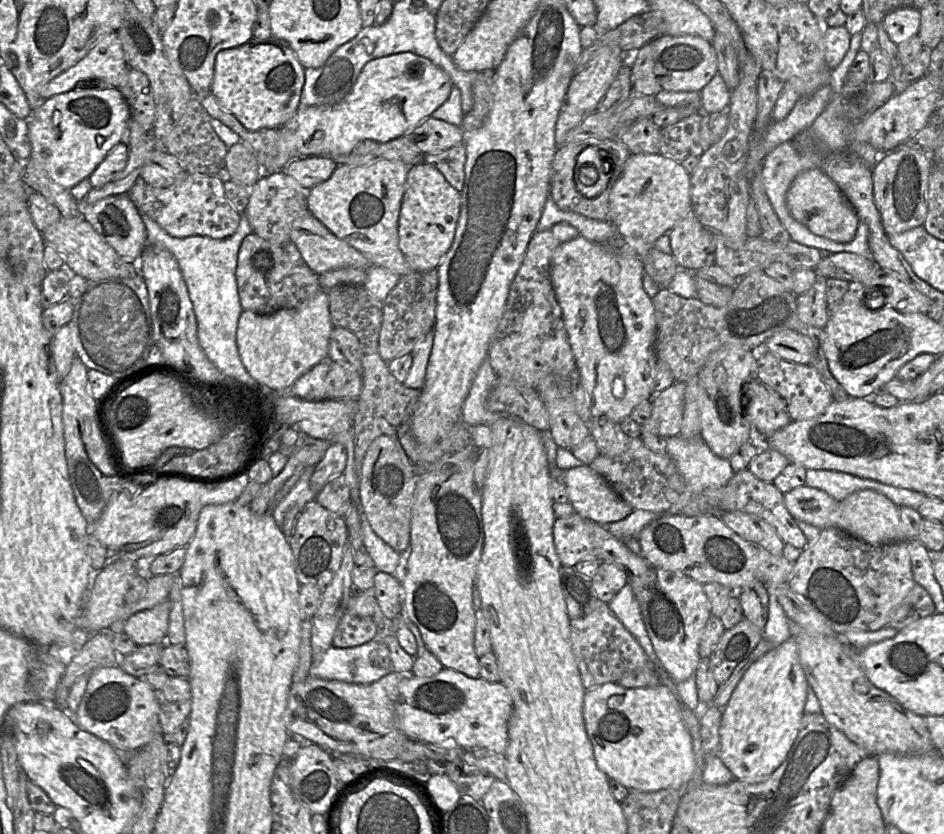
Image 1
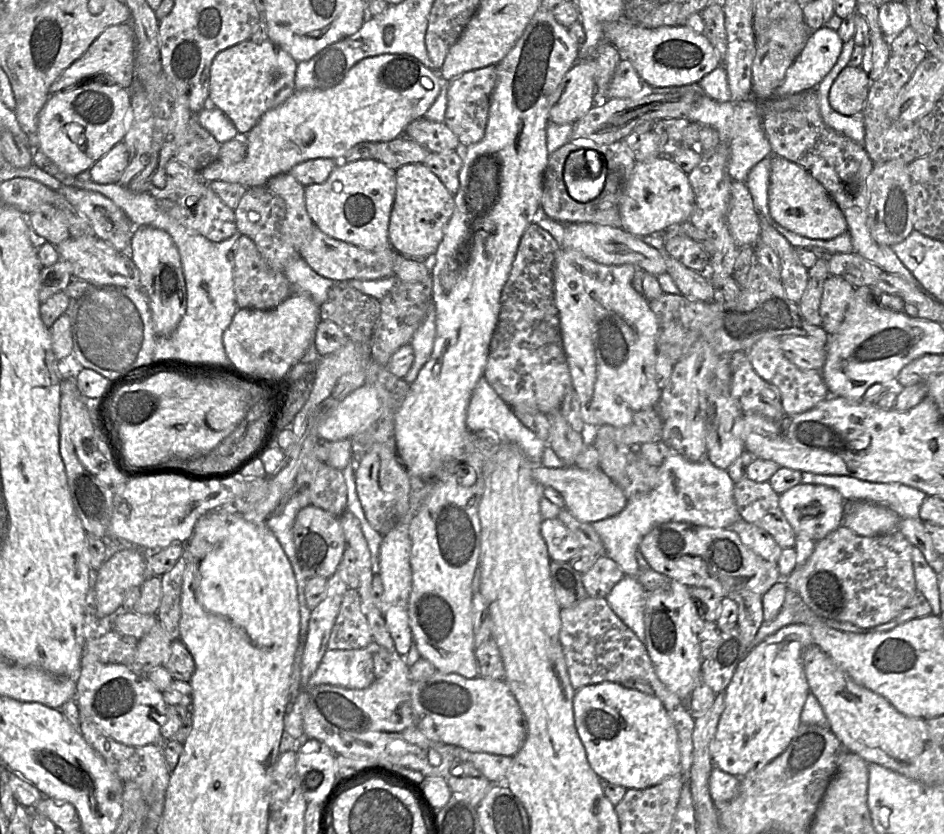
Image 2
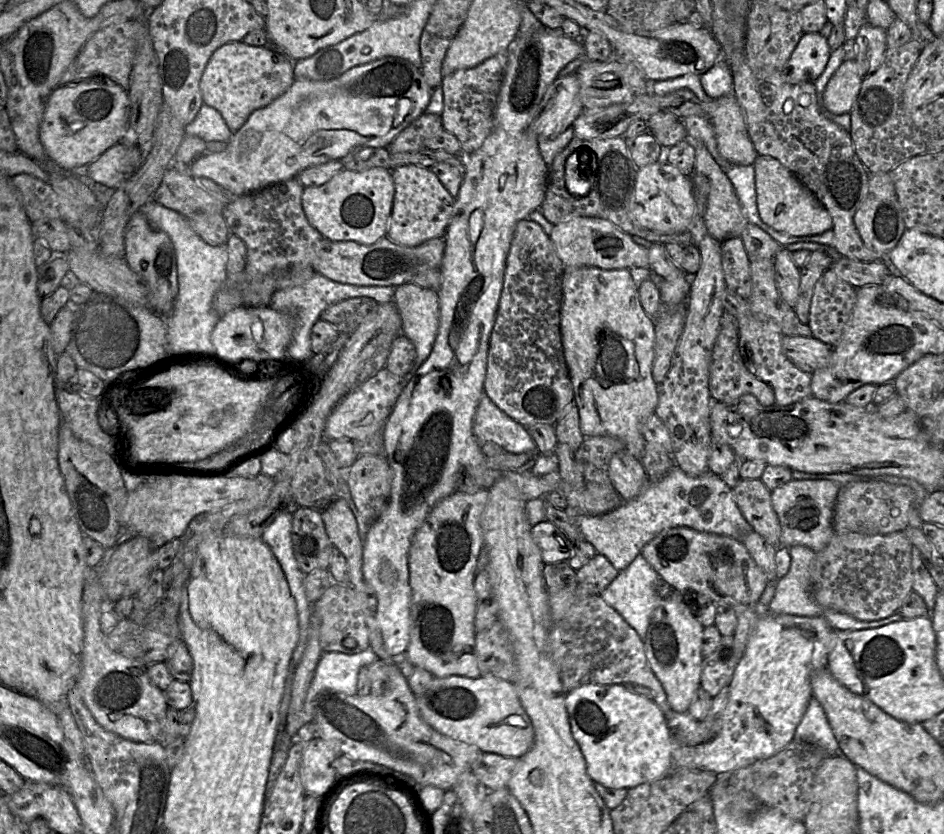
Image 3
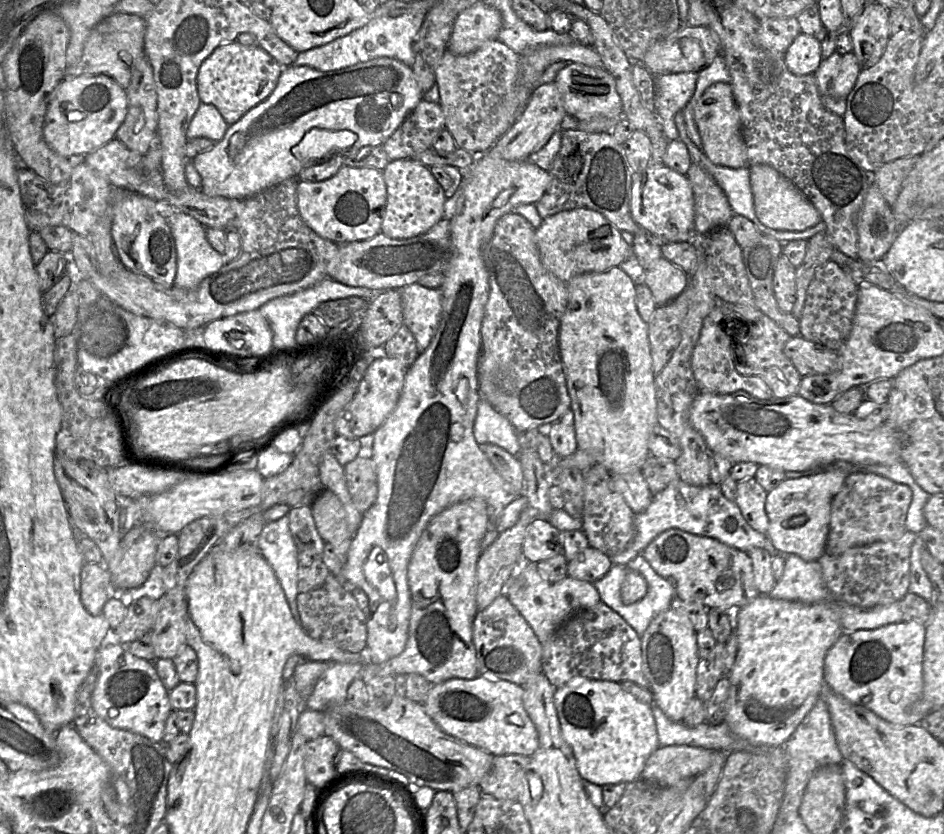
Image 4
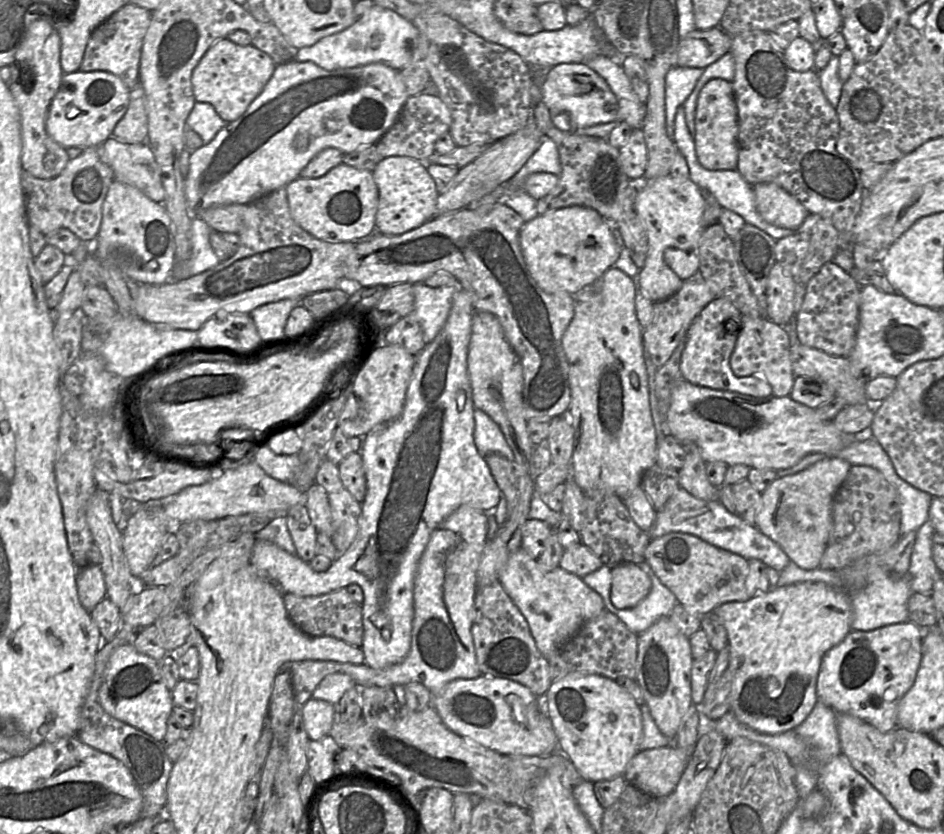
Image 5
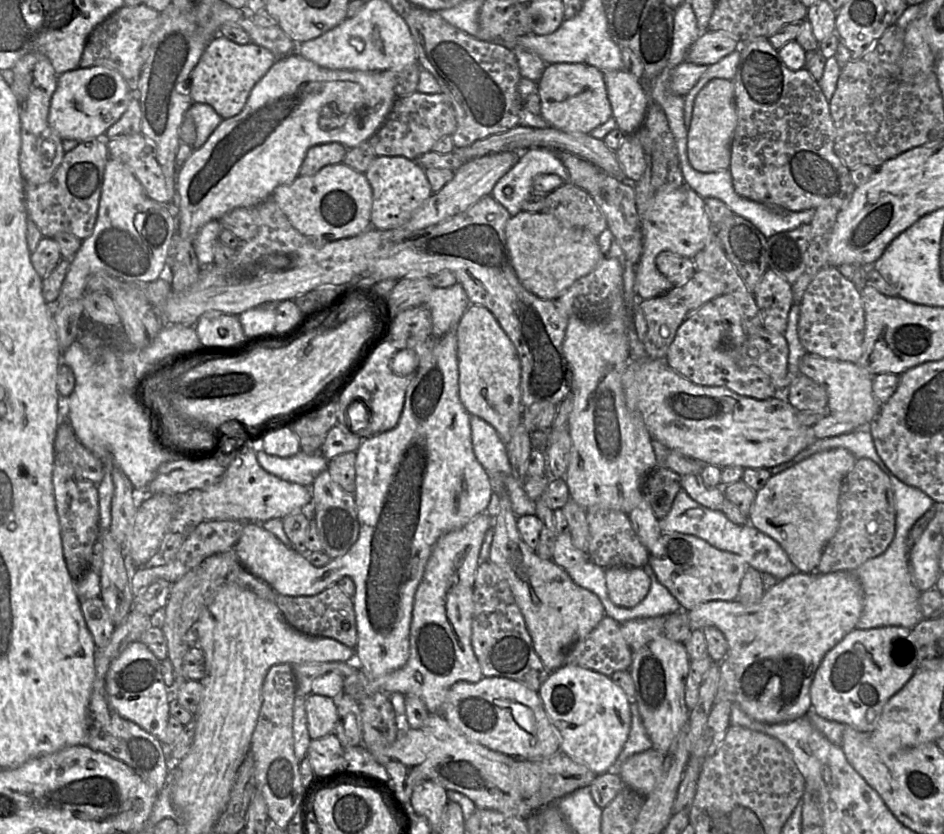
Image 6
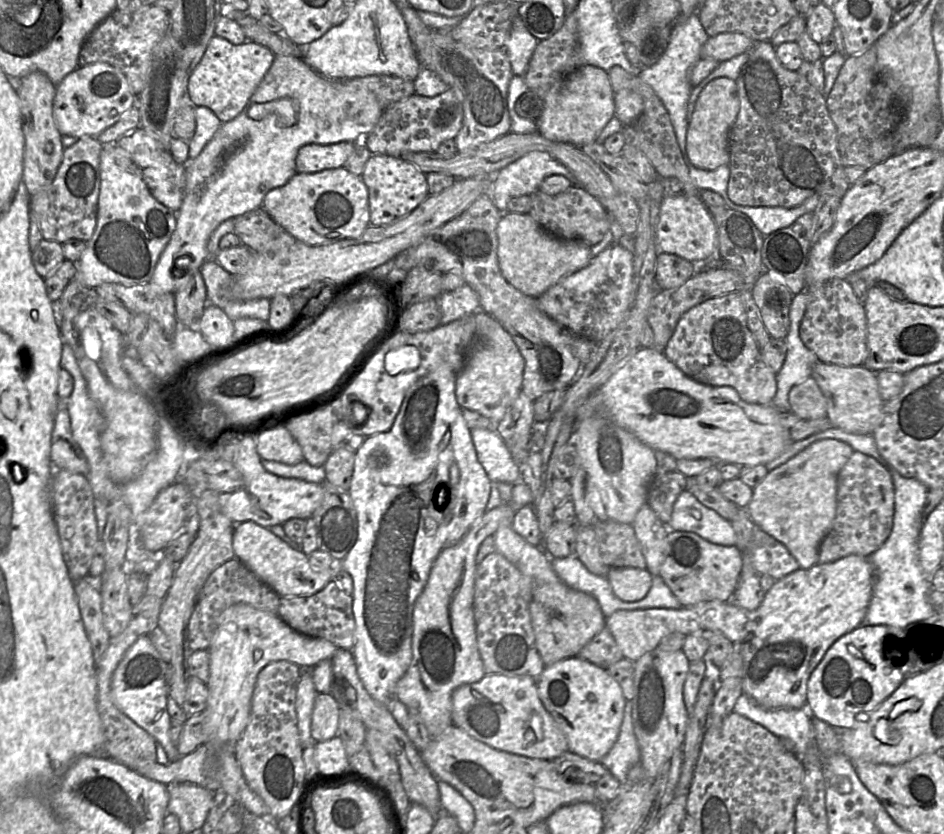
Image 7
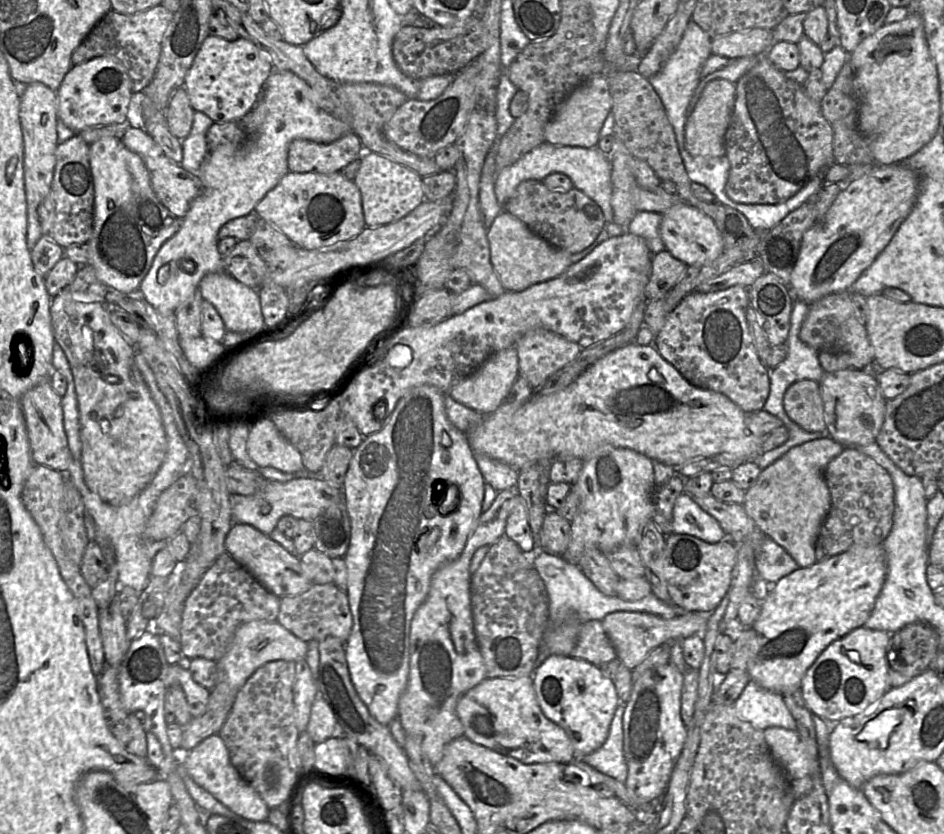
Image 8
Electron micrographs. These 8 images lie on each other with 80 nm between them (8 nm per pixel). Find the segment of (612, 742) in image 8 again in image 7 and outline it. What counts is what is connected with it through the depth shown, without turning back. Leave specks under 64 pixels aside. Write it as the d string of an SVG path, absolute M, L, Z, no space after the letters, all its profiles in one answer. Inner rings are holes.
M626 701L618 739L609 753L601 759L600 763L624 785L629 771L639 762L640 749L632 724L632 705L630 701Z

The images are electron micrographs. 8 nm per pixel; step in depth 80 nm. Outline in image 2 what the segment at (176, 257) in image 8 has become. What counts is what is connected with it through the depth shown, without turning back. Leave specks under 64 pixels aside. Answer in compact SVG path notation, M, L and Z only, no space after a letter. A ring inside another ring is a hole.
M382 54L356 63L340 83L328 89L295 91L284 103L267 111L243 137L247 153L243 161L212 162L199 176L205 182L215 180L237 183L246 188L264 184L269 179L289 171L297 164L317 158L343 160L349 151L361 142L387 142L404 134L407 126L425 116L441 90L439 71L426 67L407 54Z

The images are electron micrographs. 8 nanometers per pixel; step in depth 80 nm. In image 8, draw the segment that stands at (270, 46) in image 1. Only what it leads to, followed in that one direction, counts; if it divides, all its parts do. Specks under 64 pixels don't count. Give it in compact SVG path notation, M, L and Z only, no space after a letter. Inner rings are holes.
M209 35L203 41L185 76L184 89L188 95L192 109L204 113L214 123L238 121L256 105L262 93L263 84L272 70L273 66L270 58L251 41L242 37L228 41Z

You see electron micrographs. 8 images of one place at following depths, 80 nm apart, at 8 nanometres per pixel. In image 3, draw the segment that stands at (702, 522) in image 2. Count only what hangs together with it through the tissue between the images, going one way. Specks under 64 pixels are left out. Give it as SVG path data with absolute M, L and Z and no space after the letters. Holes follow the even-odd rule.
M677 465L658 482L648 479L648 486L639 496L623 501L610 512L598 516L571 515L578 523L584 539L595 547L597 553L607 557L618 571L627 568L643 547L665 529L688 527L742 542L753 531L736 504L733 490L721 476L709 471L701 476L690 476Z

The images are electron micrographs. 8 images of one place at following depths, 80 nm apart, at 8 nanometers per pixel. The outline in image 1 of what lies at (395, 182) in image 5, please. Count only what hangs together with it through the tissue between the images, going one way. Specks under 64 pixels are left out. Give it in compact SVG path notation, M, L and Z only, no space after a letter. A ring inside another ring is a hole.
M419 163L409 167L399 220L399 247L413 272L437 269L450 249L460 215L461 194L432 165Z

